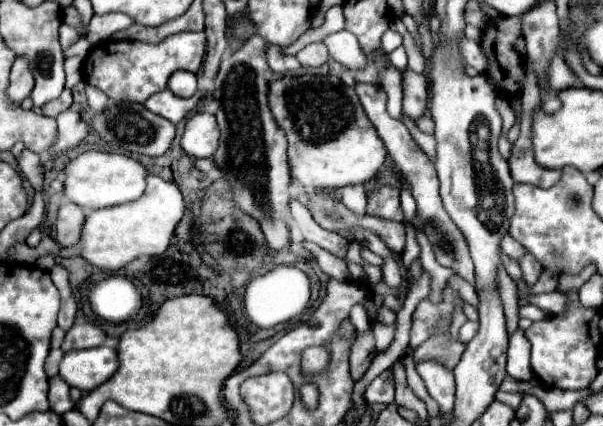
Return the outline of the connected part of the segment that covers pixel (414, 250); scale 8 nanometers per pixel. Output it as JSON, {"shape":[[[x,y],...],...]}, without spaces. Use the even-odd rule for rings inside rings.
{"shape":[[[406,224],[406,242],[402,252],[402,260],[406,269],[410,268],[411,263],[420,255],[420,246],[416,240],[416,232],[412,225]]]}

